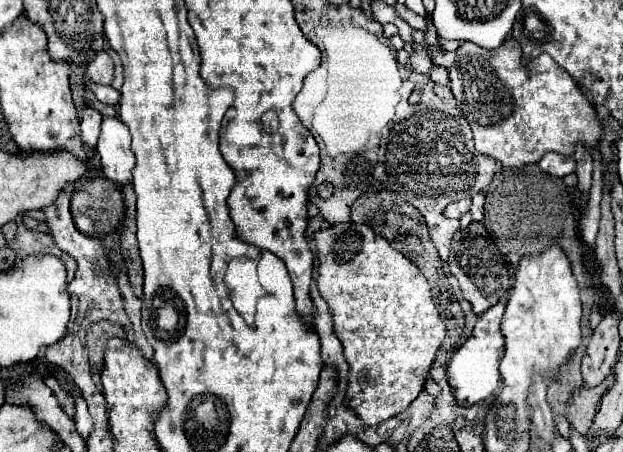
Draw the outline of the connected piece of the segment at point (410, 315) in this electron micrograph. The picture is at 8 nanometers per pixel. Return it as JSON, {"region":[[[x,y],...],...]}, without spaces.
{"region":[[[337,224],[315,232],[319,254],[319,292],[333,312],[335,334],[343,342],[349,362],[349,388],[345,404],[369,426],[377,426],[403,412],[429,380],[429,368],[445,338],[445,324],[435,308],[429,282],[401,252],[365,224]]]}

